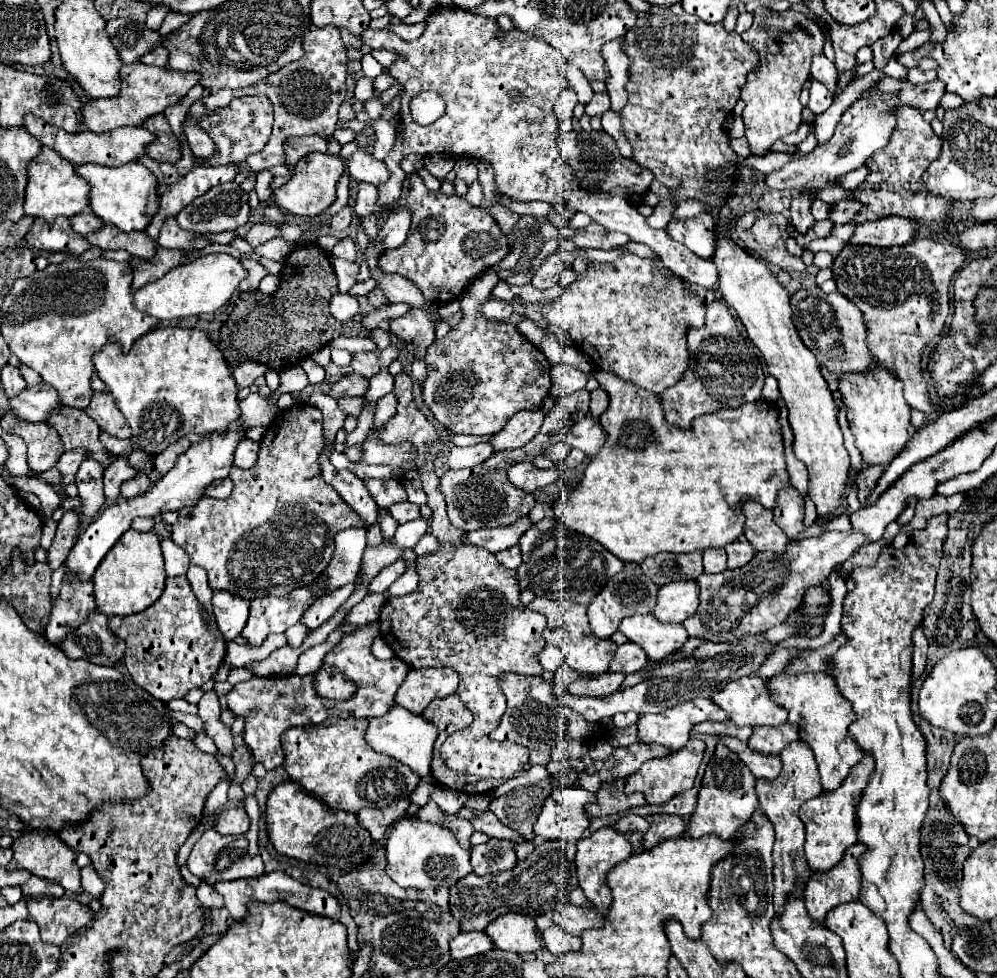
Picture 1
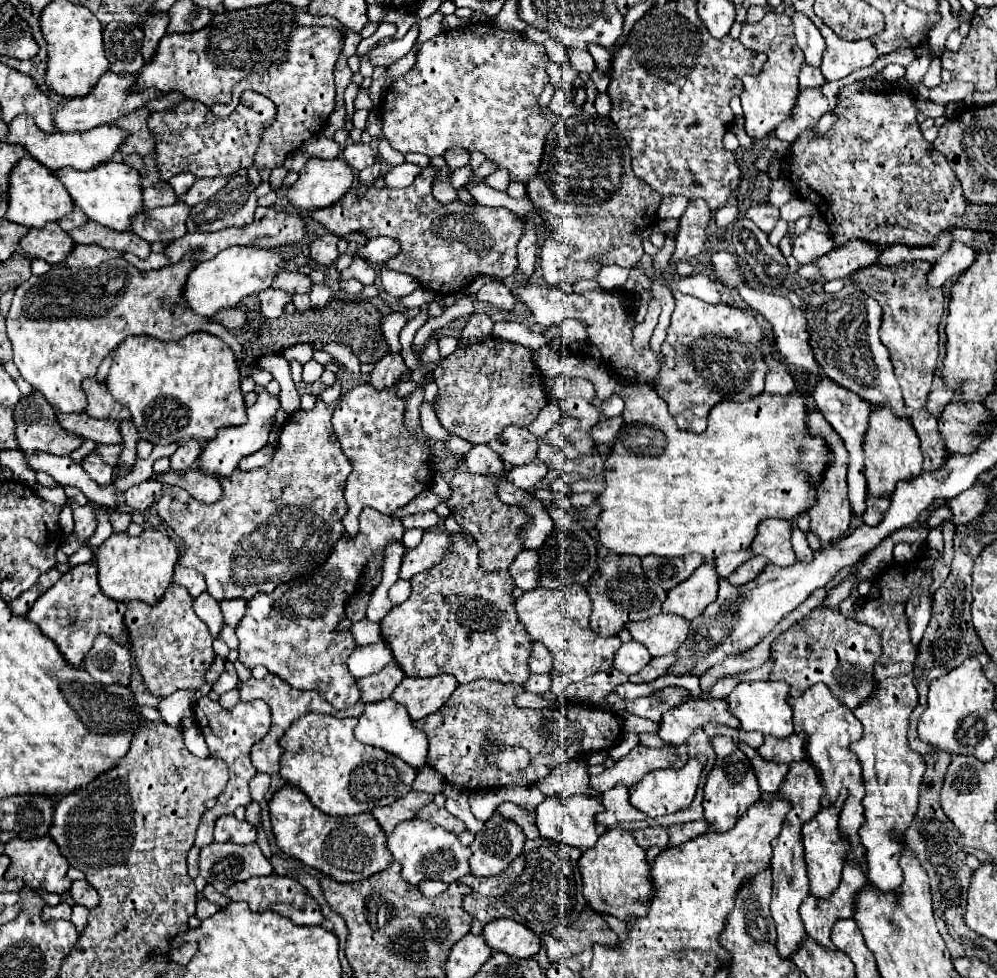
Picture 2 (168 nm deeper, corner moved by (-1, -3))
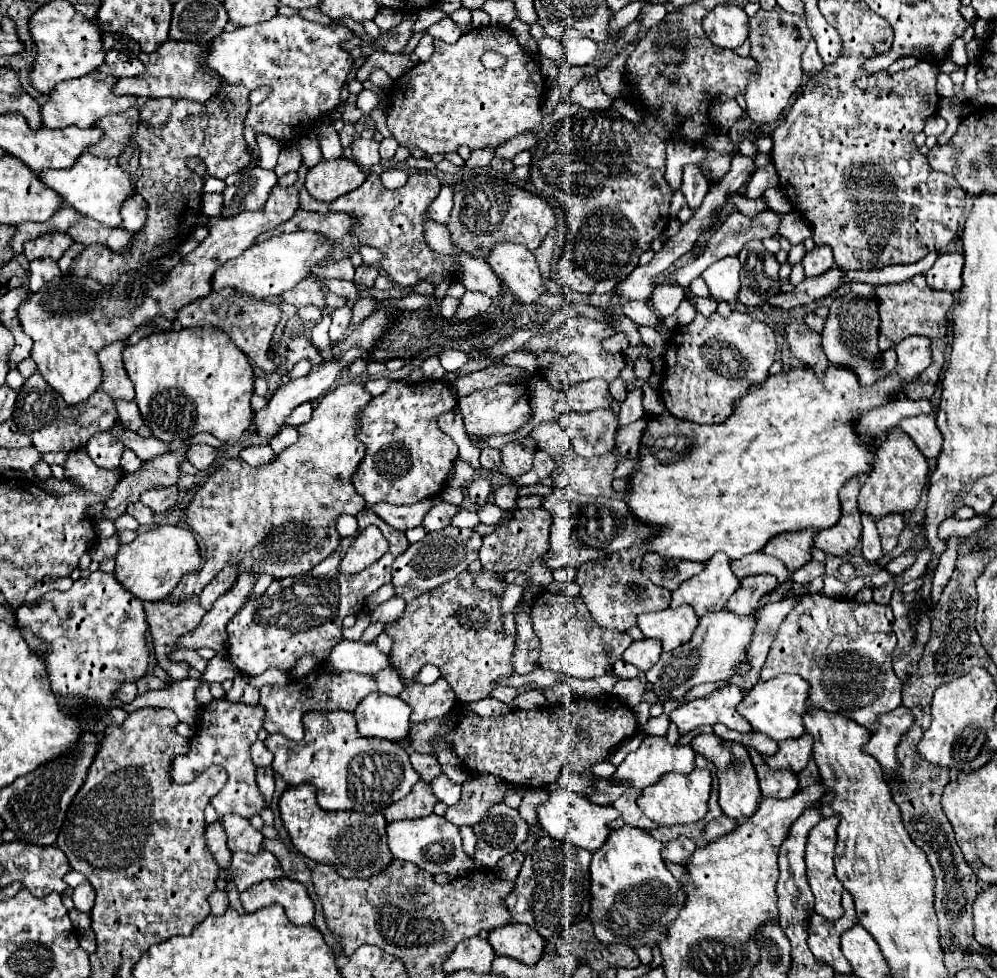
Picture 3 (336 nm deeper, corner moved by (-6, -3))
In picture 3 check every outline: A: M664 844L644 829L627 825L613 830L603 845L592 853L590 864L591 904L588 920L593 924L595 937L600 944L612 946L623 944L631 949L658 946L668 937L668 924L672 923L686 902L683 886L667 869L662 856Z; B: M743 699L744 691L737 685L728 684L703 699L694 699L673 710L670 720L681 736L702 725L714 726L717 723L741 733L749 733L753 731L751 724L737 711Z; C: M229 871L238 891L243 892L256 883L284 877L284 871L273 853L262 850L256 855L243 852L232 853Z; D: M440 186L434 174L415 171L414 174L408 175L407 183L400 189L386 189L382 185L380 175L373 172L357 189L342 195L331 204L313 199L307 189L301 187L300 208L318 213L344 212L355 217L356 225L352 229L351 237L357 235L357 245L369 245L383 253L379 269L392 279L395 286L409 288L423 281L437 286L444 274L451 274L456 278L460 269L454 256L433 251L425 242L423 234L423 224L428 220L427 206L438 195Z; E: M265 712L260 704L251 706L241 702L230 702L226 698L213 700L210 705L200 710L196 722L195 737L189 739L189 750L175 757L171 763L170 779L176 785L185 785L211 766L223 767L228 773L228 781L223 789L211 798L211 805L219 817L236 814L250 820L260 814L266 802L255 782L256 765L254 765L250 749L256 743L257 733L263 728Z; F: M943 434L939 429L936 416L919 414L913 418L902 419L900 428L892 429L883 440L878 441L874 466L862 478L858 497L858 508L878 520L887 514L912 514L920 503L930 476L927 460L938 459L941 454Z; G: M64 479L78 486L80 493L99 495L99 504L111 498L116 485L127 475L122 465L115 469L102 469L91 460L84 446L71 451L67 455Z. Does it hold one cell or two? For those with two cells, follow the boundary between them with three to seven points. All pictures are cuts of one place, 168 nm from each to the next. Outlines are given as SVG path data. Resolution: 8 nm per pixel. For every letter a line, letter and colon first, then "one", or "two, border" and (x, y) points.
A: one
B: one
C: one
D: one
E: one
F: two, border (899, 428), (914, 443), (927, 459)
G: one

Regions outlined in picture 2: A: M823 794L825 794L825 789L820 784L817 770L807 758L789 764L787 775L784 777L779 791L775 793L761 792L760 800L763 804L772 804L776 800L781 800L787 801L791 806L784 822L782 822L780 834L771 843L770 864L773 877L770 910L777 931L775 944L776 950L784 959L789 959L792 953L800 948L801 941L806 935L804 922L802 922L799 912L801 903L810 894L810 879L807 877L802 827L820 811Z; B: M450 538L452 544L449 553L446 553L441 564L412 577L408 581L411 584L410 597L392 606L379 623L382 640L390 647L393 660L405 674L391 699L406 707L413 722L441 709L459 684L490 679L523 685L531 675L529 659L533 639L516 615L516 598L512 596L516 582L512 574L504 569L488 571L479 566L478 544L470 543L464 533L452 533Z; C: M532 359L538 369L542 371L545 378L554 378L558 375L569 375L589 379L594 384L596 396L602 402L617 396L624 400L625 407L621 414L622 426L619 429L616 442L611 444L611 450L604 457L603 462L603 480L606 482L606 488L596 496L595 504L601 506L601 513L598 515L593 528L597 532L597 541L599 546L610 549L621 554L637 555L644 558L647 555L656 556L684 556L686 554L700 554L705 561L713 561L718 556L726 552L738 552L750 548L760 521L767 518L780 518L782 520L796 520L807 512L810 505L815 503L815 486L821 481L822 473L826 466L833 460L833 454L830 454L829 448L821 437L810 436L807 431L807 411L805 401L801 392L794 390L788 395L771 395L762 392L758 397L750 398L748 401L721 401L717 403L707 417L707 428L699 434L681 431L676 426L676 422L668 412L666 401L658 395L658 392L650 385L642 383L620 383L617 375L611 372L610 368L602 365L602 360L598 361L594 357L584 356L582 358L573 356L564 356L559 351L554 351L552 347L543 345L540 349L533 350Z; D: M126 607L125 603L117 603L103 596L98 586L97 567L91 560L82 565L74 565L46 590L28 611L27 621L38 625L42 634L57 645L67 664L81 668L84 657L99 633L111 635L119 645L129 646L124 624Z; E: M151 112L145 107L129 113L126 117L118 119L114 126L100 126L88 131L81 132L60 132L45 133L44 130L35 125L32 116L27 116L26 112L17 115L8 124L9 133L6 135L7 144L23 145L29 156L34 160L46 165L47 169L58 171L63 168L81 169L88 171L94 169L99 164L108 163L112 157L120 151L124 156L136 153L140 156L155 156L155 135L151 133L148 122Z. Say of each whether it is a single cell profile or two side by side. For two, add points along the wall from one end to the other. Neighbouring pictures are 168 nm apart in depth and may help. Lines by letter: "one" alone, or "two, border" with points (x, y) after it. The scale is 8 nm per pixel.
A: one
B: two, border (405, 676), (427, 677), (448, 673), (454, 677), (458, 684)
C: one
D: one
E: two, border (114, 124), (127, 132), (119, 150)

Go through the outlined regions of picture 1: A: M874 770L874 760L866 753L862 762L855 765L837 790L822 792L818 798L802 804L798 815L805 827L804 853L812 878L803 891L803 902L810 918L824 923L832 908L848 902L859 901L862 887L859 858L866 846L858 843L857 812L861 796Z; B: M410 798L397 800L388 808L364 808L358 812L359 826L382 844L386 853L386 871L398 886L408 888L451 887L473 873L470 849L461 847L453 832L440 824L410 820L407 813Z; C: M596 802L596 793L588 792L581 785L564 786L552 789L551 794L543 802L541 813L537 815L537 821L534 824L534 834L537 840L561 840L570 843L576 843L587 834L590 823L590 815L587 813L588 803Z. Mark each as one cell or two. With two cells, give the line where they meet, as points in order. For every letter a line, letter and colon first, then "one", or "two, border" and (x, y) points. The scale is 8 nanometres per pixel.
A: two, border (858, 843), (851, 845), (828, 872), (812, 873)
B: two, border (407, 817), (399, 819), (387, 831), (382, 844)
C: one

